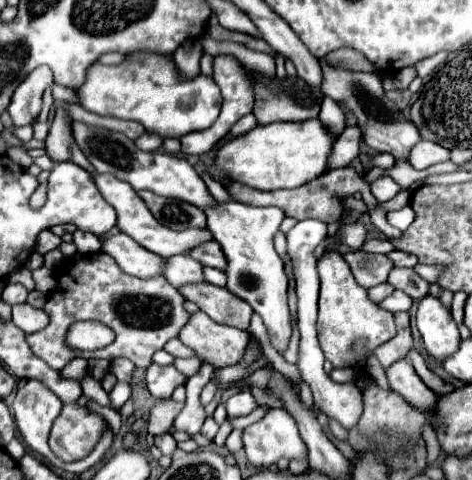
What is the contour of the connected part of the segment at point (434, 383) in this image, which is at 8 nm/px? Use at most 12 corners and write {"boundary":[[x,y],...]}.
{"boundary":[[415,349],[409,359],[417,375],[437,395],[449,393],[453,385],[427,369],[423,357]]}

